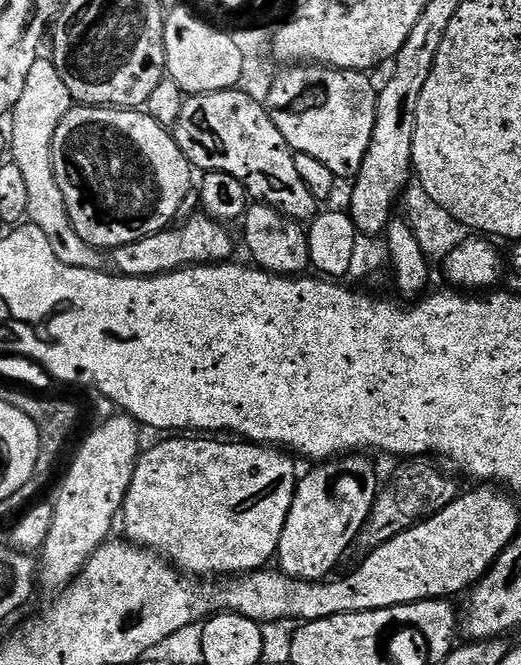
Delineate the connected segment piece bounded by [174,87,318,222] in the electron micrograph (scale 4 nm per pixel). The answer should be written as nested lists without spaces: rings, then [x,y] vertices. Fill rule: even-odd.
[[[234,87],[221,92],[188,96],[182,106],[182,114],[174,126],[176,145],[193,169],[201,173],[221,172],[238,178],[238,182],[242,182],[248,192],[249,201],[270,206],[284,216],[289,216],[291,220],[311,221],[317,215],[318,201],[314,194],[310,194],[310,190],[306,190],[306,182],[302,182],[302,177],[294,166],[296,153],[292,151],[286,138],[282,138],[282,130],[274,126],[267,107],[261,101],[259,104],[250,93],[240,91],[239,87]]]

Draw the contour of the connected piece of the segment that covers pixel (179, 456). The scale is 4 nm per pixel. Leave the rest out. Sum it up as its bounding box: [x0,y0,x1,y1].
[122,438,298,578]

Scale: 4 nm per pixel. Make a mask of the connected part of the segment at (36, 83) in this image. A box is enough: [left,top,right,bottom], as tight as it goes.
[10,58,106,272]

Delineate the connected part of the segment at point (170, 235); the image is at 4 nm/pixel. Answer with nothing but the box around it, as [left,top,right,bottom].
[111,214,233,278]

